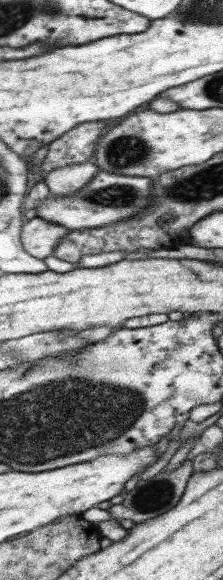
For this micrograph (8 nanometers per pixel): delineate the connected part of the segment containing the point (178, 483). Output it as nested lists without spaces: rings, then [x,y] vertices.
[[[185,460],[174,471],[167,471],[165,474],[157,474],[152,478],[139,481],[132,491],[125,494],[126,500],[123,503],[112,505],[108,511],[117,520],[130,519],[135,524],[159,517],[173,509],[181,501],[192,474],[193,463],[190,460]]]

